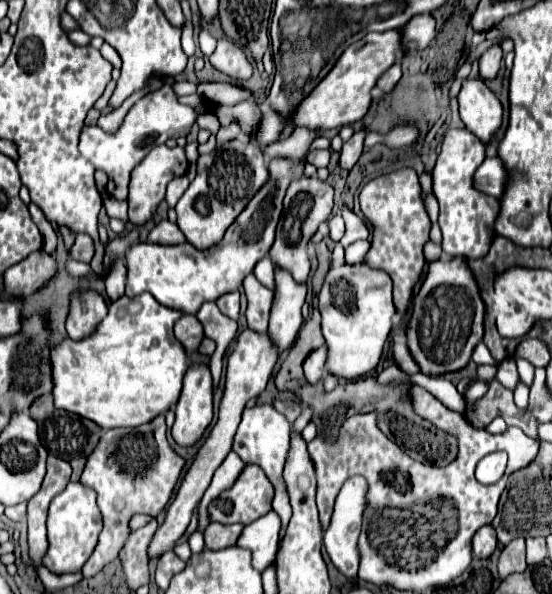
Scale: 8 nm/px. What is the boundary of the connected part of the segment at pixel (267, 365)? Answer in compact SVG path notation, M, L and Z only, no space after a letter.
M244 330L238 340L236 340L236 346L228 358L228 370L226 370L226 390L224 390L224 396L222 396L222 402L220 402L220 412L218 412L218 422L216 426L212 428L210 436L206 438L206 442L202 444L196 460L192 462L190 470L186 472L184 476L184 482L176 494L176 500L168 506L166 510L166 518L164 518L164 524L156 530L154 538L152 538L152 544L148 548L148 554L150 558L152 556L160 556L164 552L168 552L174 542L184 534L186 526L190 524L192 520L192 514L194 514L194 508L198 506L198 502L202 500L210 480L212 480L212 474L214 470L222 464L222 460L228 456L230 448L232 448L232 438L236 434L236 428L242 420L242 410L246 406L246 402L252 398L252 396L258 396L264 388L266 388L266 382L274 370L274 364L276 364L276 348L272 346L268 334L256 334L252 330Z

